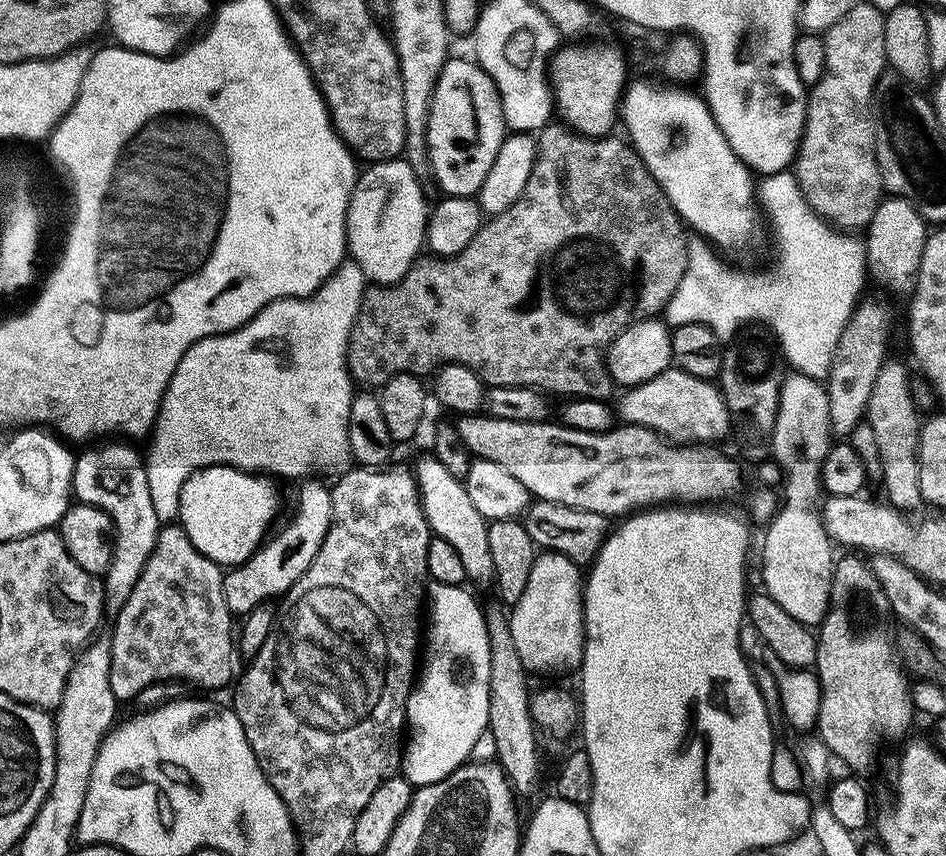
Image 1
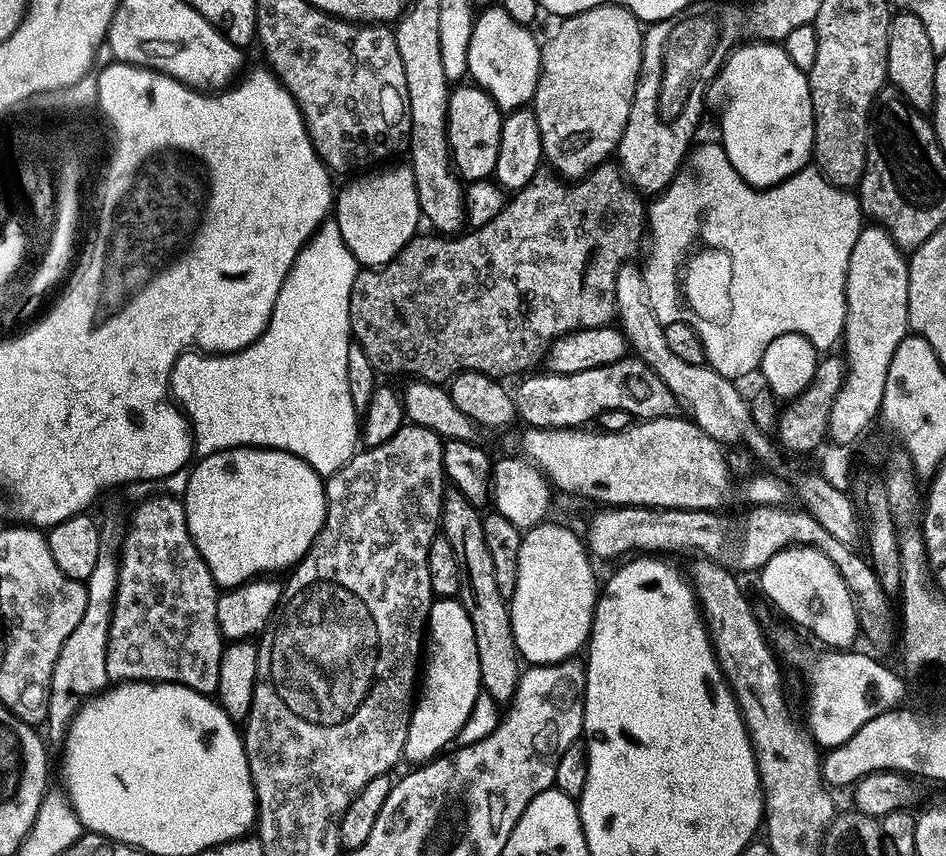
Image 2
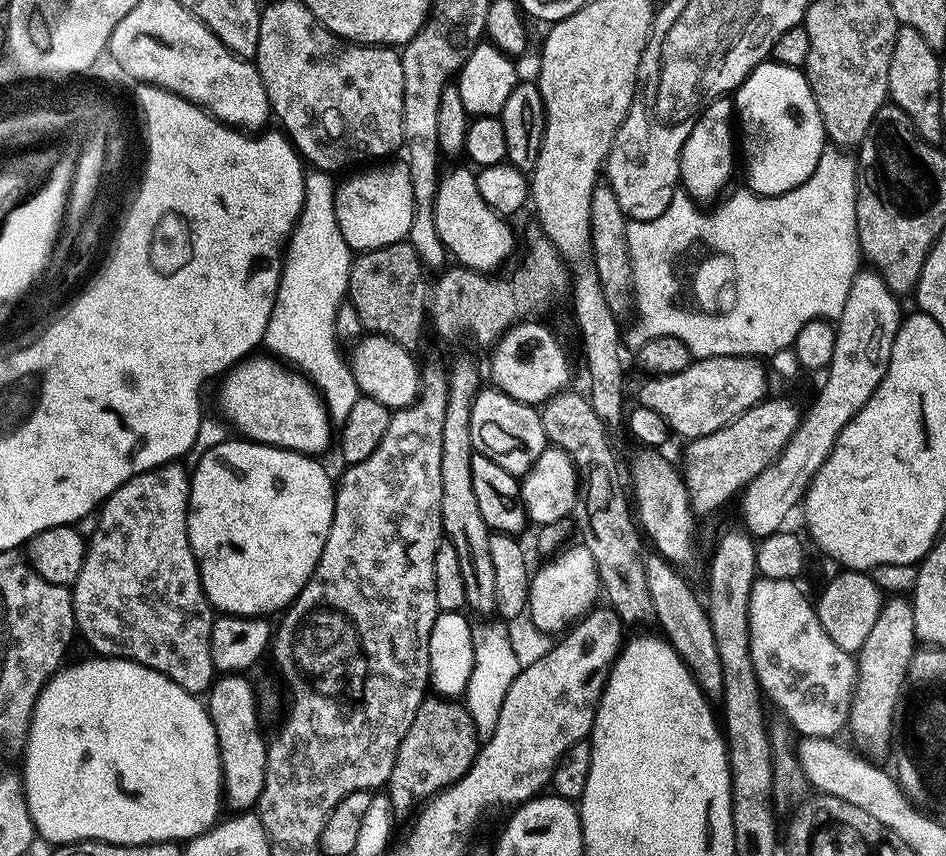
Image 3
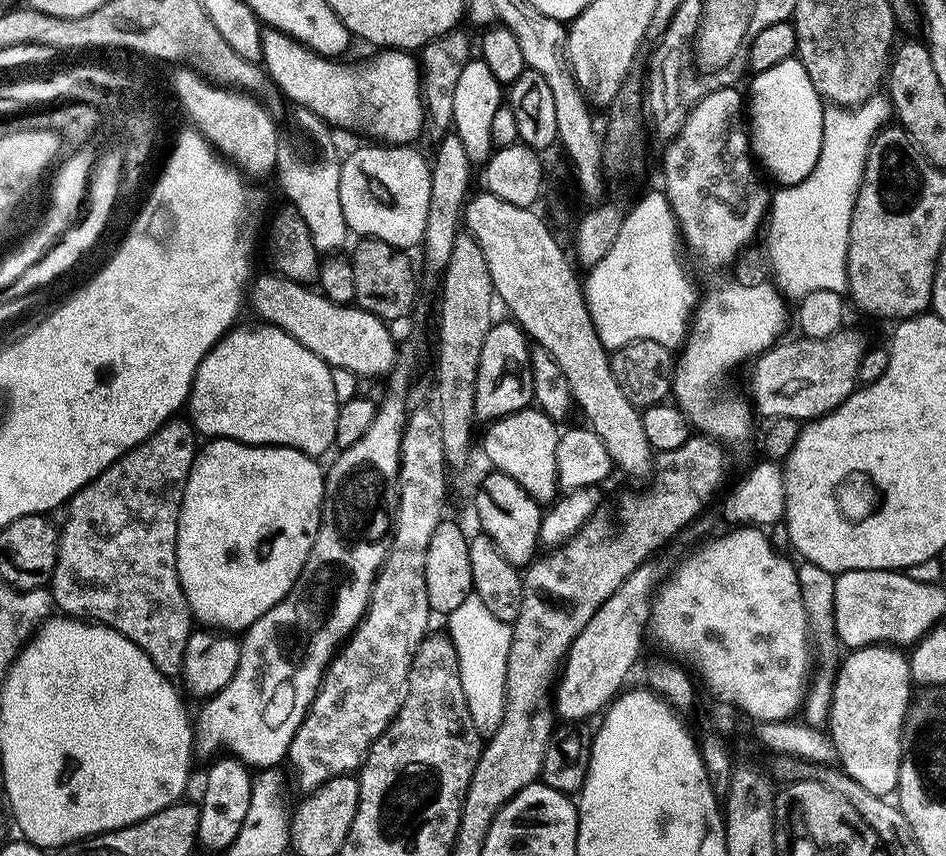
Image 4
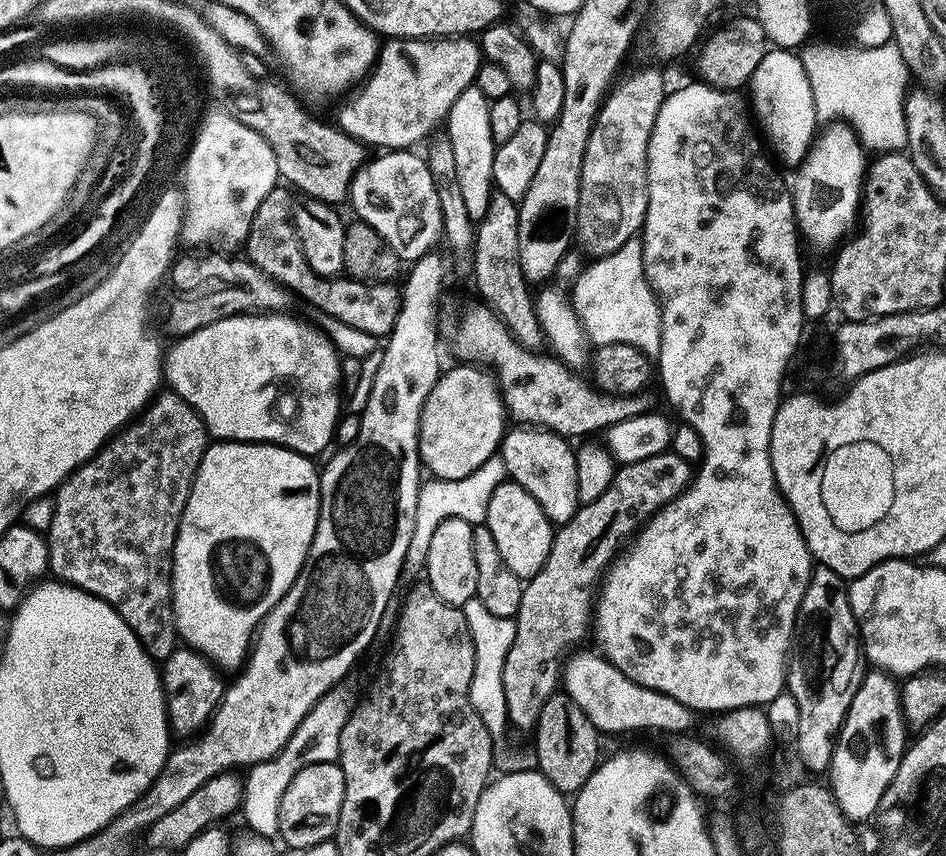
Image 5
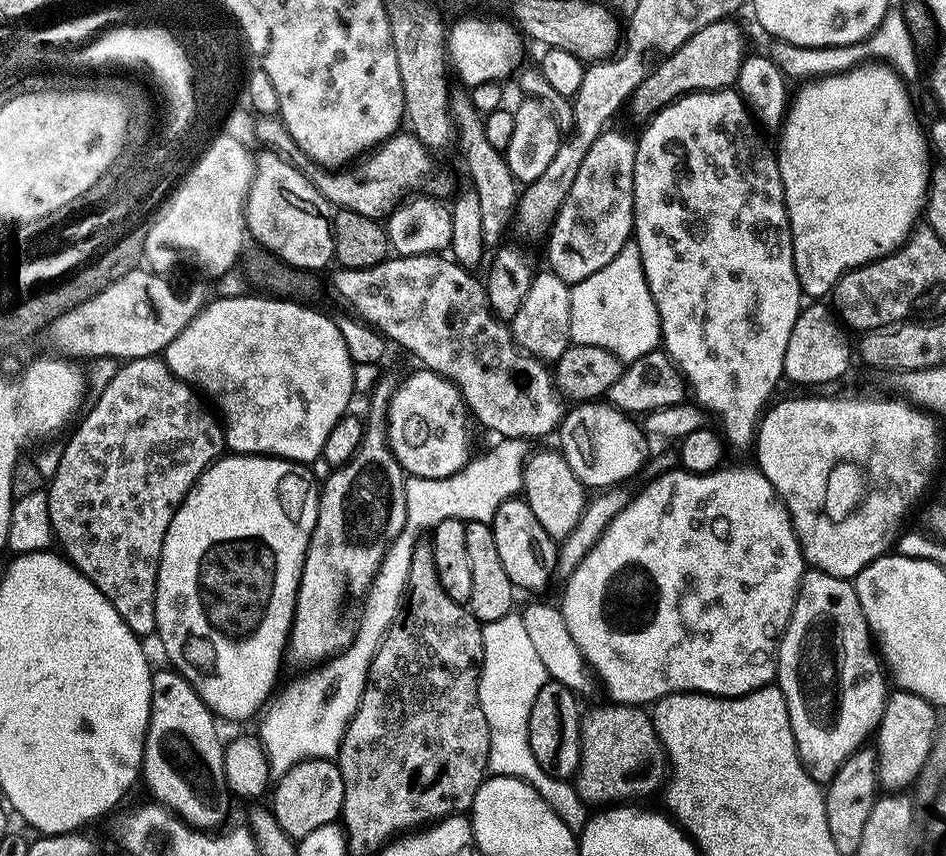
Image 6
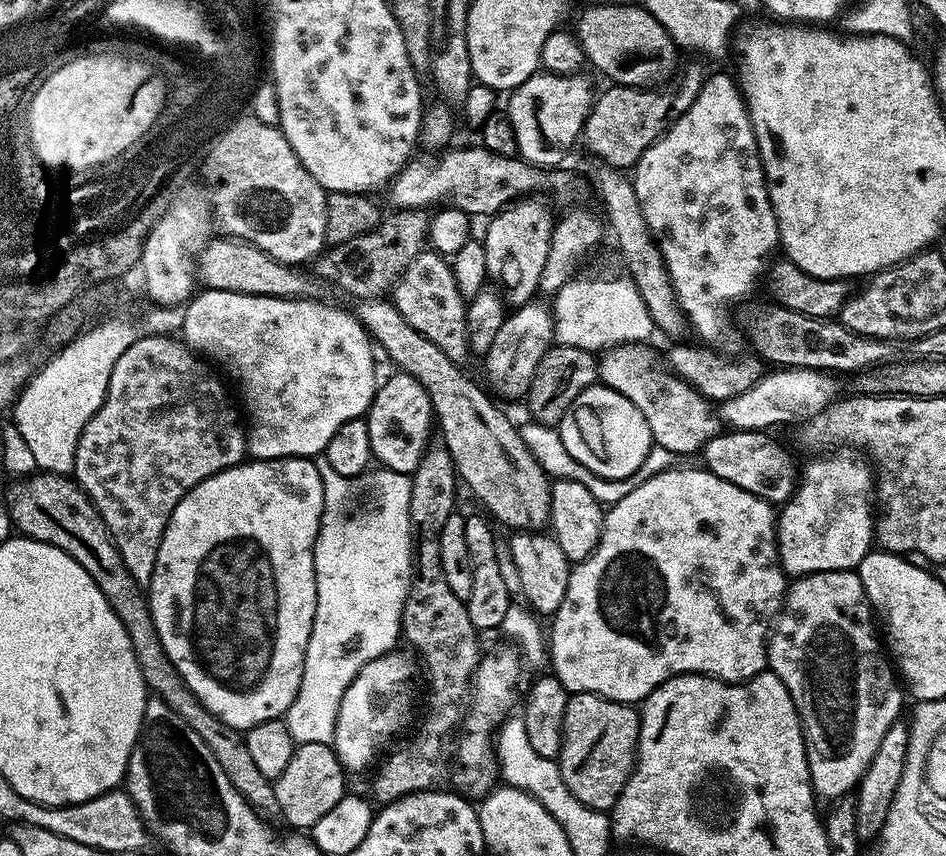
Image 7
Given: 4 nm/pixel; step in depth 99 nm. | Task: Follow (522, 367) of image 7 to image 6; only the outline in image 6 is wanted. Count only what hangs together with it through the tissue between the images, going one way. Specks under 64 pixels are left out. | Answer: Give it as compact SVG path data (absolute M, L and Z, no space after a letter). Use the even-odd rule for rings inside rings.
M551 272L535 275L527 298L510 327L516 344L528 355L547 364L560 361L572 346L571 287Z

